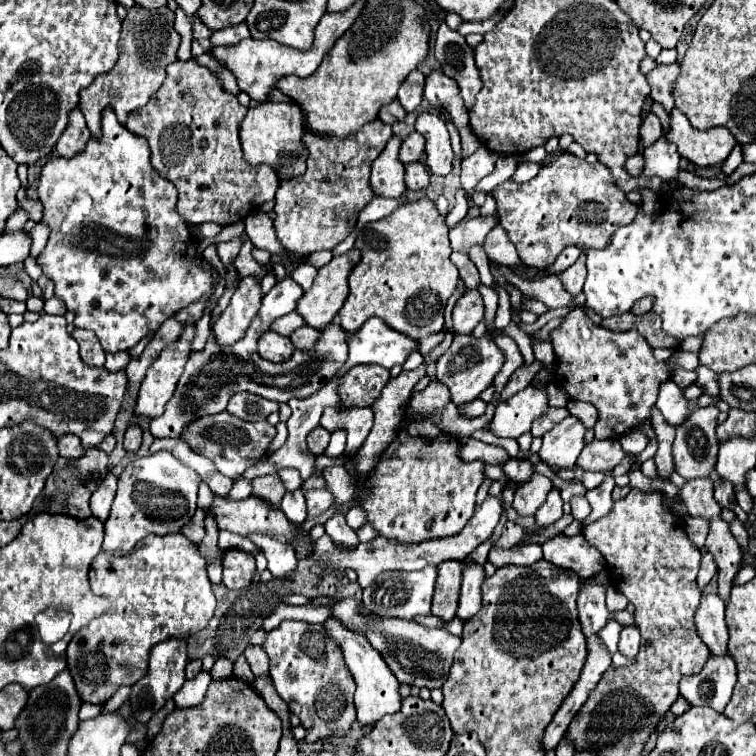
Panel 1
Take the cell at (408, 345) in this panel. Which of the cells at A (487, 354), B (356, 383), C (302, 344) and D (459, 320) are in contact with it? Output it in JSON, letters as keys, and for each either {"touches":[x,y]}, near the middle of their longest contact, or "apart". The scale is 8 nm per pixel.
{"A":"apart","B":{"touches":[364,364]},"C":"apart","D":"apart"}

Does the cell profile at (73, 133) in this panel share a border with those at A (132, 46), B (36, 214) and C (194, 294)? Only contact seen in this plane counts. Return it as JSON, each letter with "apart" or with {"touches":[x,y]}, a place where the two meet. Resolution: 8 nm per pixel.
{"A":{"touches":[85,121]},"B":"apart","C":{"touches":[76,154]}}

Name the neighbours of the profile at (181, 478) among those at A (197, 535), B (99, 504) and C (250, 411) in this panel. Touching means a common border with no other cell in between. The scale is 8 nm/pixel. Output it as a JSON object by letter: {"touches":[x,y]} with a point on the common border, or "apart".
{"A":{"touches":[190,519]},"B":{"touches":[113,500]},"C":"apart"}

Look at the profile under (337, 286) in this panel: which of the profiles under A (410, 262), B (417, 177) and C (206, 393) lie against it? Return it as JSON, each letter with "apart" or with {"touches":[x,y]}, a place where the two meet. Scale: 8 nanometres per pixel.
{"A":{"touches":[347,280]},"B":"apart","C":{"touches":[298,300]}}

